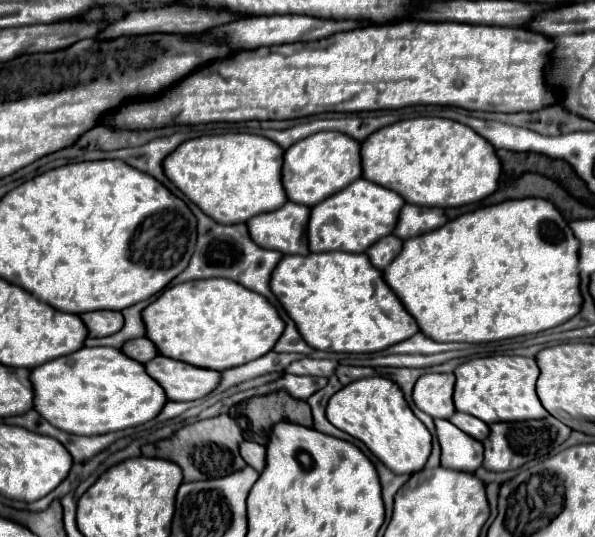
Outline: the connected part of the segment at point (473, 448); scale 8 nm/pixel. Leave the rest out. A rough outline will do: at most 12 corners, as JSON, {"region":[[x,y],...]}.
{"region":[[434,420],[442,466],[476,472],[482,444],[450,420]]}

